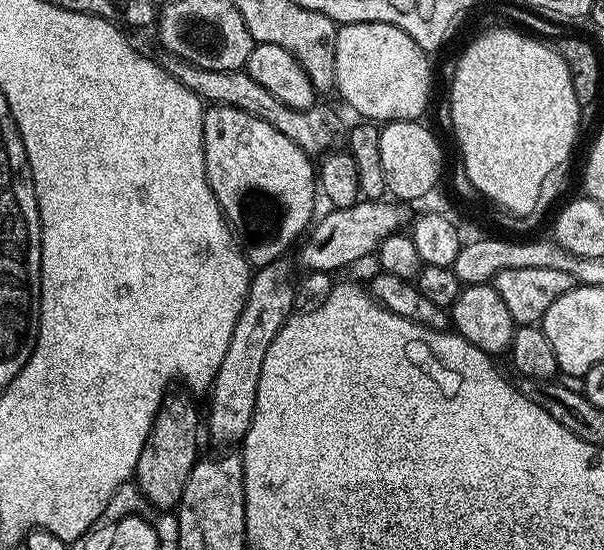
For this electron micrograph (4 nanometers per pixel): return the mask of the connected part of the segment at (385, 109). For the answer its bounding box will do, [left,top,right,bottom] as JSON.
[335,22,432,122]

